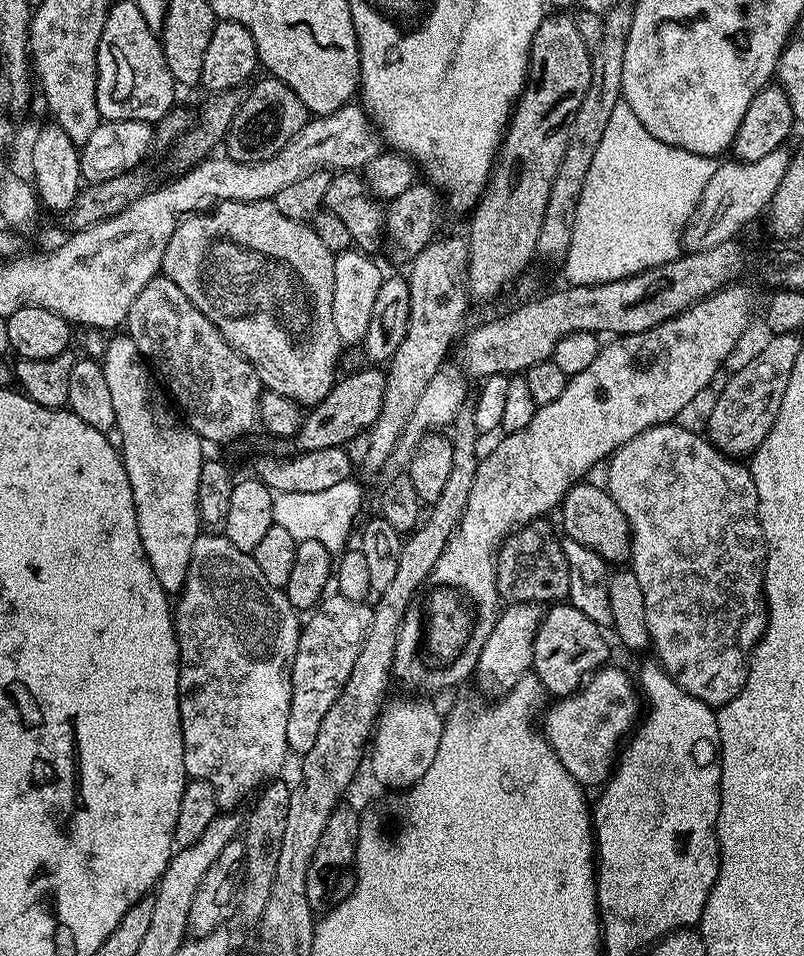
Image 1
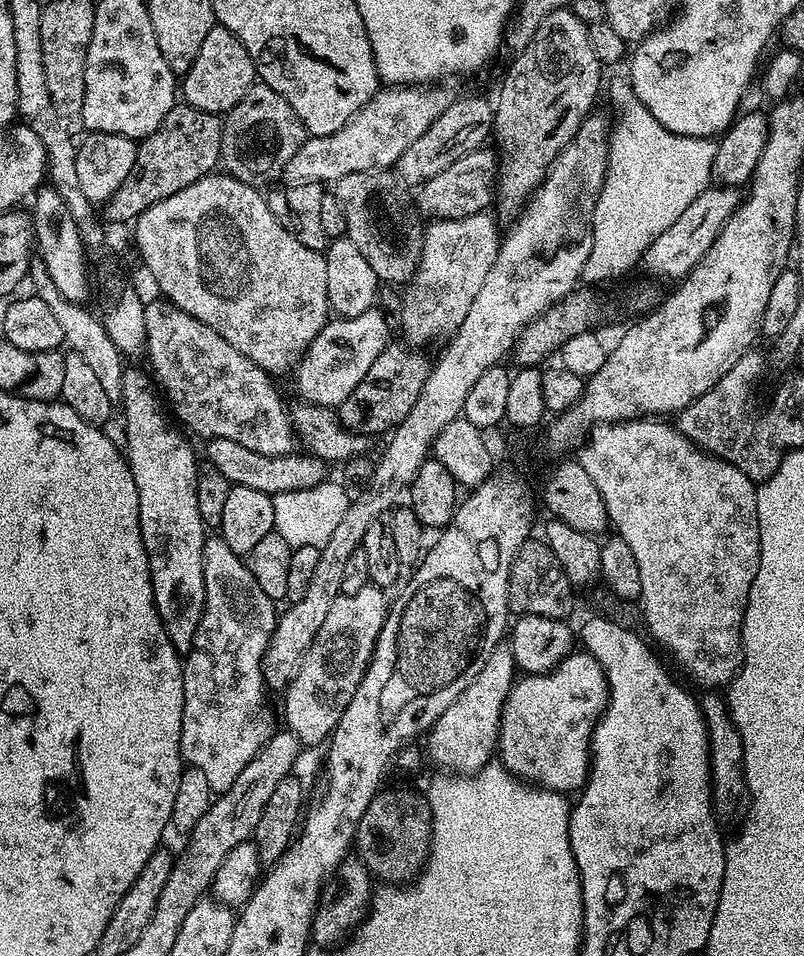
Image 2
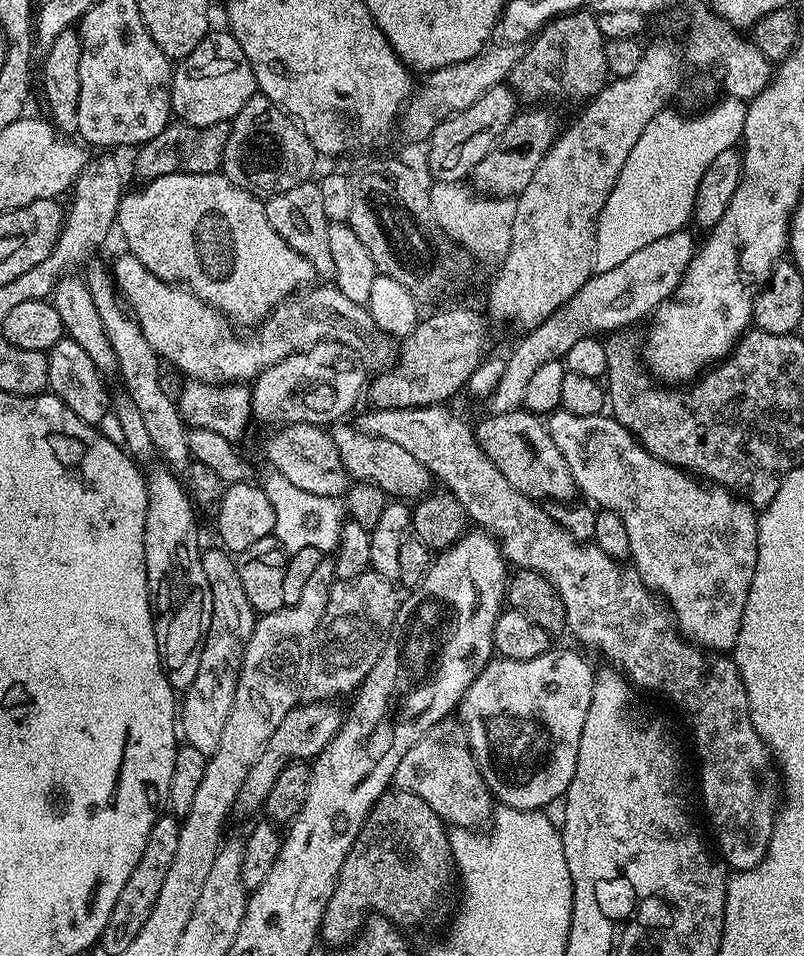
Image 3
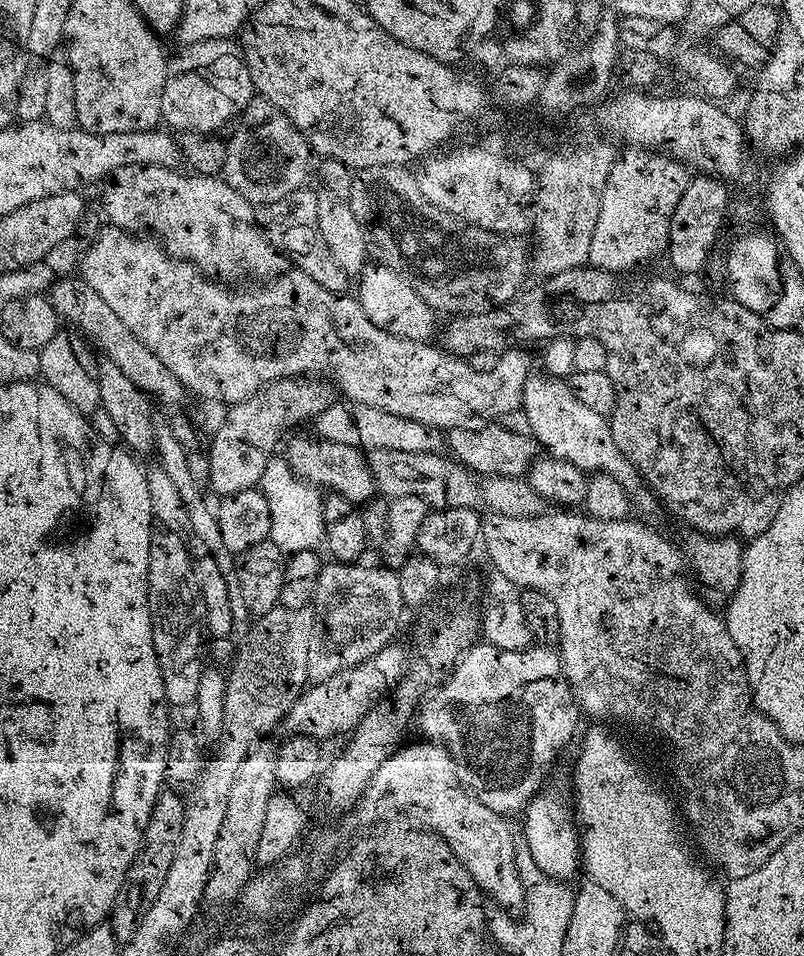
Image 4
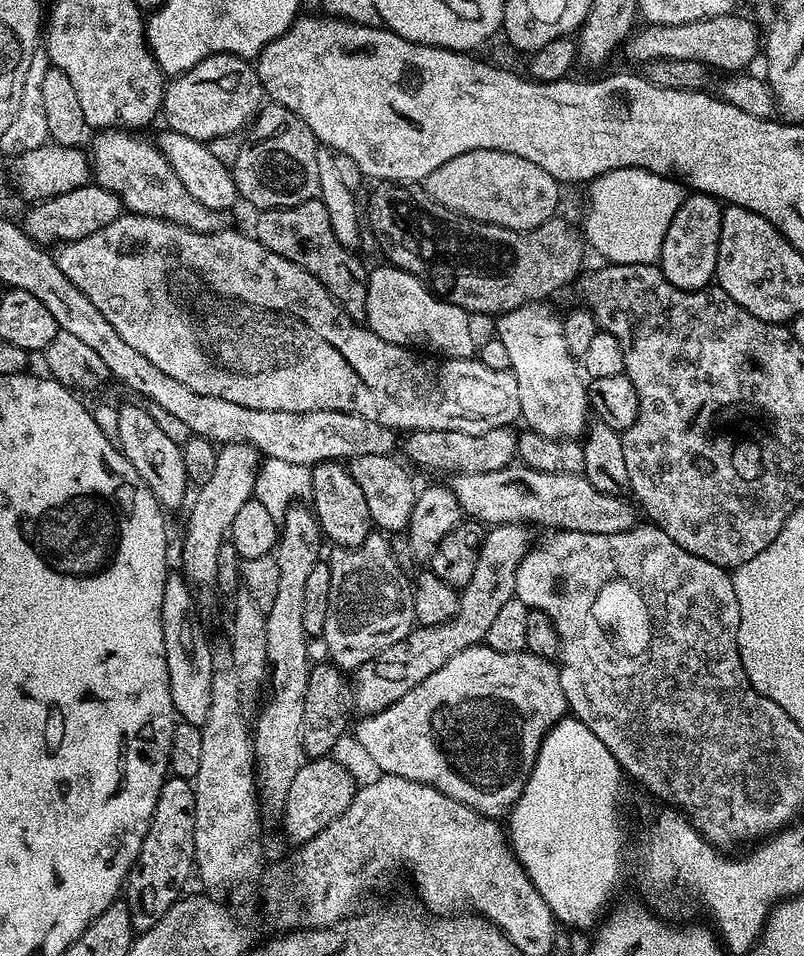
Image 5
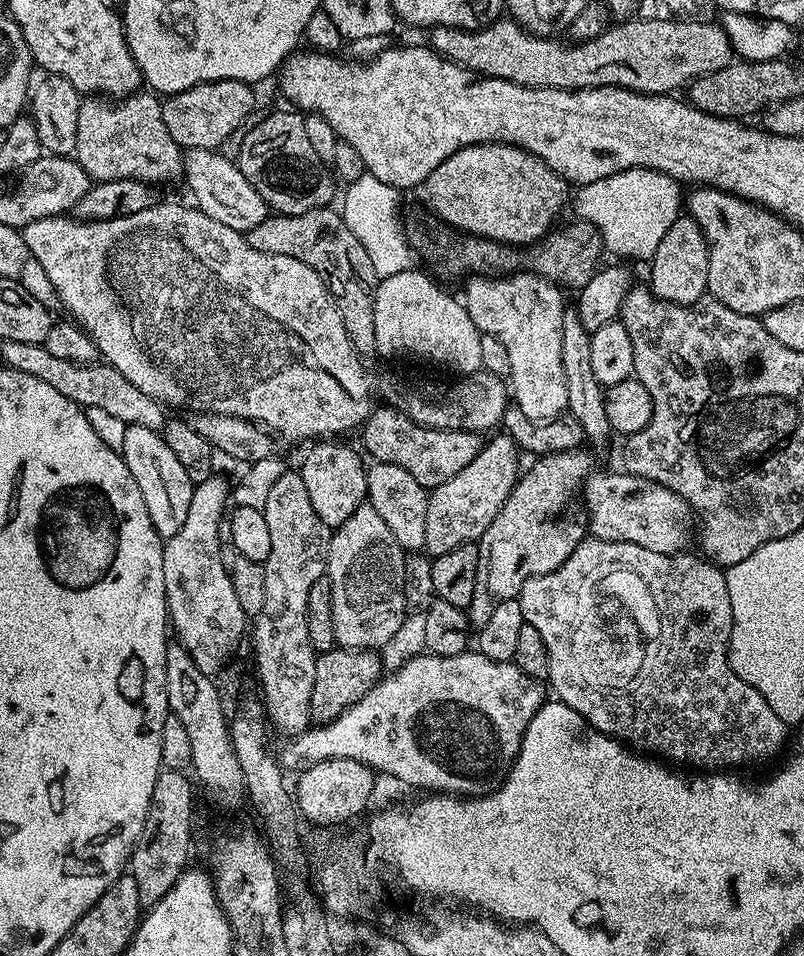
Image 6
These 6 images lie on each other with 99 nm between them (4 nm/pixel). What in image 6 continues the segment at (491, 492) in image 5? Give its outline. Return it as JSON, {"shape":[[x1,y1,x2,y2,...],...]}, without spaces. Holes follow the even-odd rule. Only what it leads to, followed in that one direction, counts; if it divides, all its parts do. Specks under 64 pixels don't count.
{"shape":[[627,470,620,472,593,471,584,481,582,503,590,517,590,532,597,540,606,542,630,542,636,546,646,546,646,550,658,550,659,553,671,556,683,552,689,546,688,539,694,536,694,513,687,502,674,490,662,486,653,480,634,476]]}

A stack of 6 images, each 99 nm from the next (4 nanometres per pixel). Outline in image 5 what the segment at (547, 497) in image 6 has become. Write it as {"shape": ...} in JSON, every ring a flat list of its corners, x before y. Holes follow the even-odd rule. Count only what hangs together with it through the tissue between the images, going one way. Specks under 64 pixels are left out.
{"shape":[[497,524,485,531,478,566,474,566,474,578,459,589,460,605,454,618,445,624,413,627,406,638,394,642,394,646,382,650,355,669,350,676,350,704,353,709,357,708,364,716,386,710,386,706,398,702,402,694,410,694,418,682,430,678,434,670,446,666,454,654,462,654,462,650,484,643,486,630,490,630,498,610,515,597,516,571,533,543,527,531,531,532,523,524]]}

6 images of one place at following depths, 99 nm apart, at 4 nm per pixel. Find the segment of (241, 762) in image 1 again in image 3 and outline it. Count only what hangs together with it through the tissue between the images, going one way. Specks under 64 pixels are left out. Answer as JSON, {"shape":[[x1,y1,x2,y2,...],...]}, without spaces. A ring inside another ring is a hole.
{"shape":[[207,547,201,553,203,569,206,570,206,578,212,591,210,615,198,649,198,659,195,661,196,673,193,674,192,681,188,684,188,693,182,696,182,703,178,708,178,728,182,733,183,743,205,754,215,751,227,715,230,714,245,644,249,641,258,619,246,598,246,590,242,590,233,557,225,549,215,547]]}

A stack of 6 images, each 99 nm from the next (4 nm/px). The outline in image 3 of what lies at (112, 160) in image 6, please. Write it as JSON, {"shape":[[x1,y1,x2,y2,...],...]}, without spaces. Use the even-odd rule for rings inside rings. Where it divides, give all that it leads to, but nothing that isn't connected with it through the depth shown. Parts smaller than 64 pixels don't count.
{"shape":[[175,172,174,174,166,174,162,178,154,178,141,183,139,187,140,189,137,192,125,191,120,198,120,213,116,215,115,227,118,232,120,228,121,234,124,235,124,240,128,243,127,251,134,258,138,258,138,262,142,262,142,266,146,266,146,270,150,270,150,274,162,278,167,284,187,288,203,304,209,304,211,308,217,308,222,315,231,318,237,325,249,324,248,326,255,326,259,324,277,304,293,295,297,290,313,283,314,273,310,262,306,258,302,258,302,254,298,254,298,250,290,247,282,238,282,234,278,234,278,230,274,230,274,226,270,226,270,222,266,218,264,200,258,196,251,196,246,190,242,190,242,186,230,182,228,177,220,172,207,172,206,174]]}

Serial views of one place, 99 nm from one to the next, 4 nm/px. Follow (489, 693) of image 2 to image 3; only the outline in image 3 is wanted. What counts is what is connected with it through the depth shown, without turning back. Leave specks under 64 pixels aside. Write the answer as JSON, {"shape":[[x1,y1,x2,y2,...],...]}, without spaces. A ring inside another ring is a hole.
{"shape":[[455,719,441,720,406,750,406,758,398,762,394,784,418,794,418,798,422,798,445,825,472,830,477,827,475,824,487,825,492,819,494,797,484,785,480,767,476,765,472,749]]}

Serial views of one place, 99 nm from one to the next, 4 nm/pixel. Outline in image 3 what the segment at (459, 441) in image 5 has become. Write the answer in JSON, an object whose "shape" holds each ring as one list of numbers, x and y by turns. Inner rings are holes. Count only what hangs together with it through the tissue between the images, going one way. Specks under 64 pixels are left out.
{"shape":[[527,410,498,412,488,417,474,428,476,441,482,450,502,470,502,478,522,494,532,497,537,502,572,502,577,499,578,489,562,450,554,446,550,438,548,425,537,413]]}

